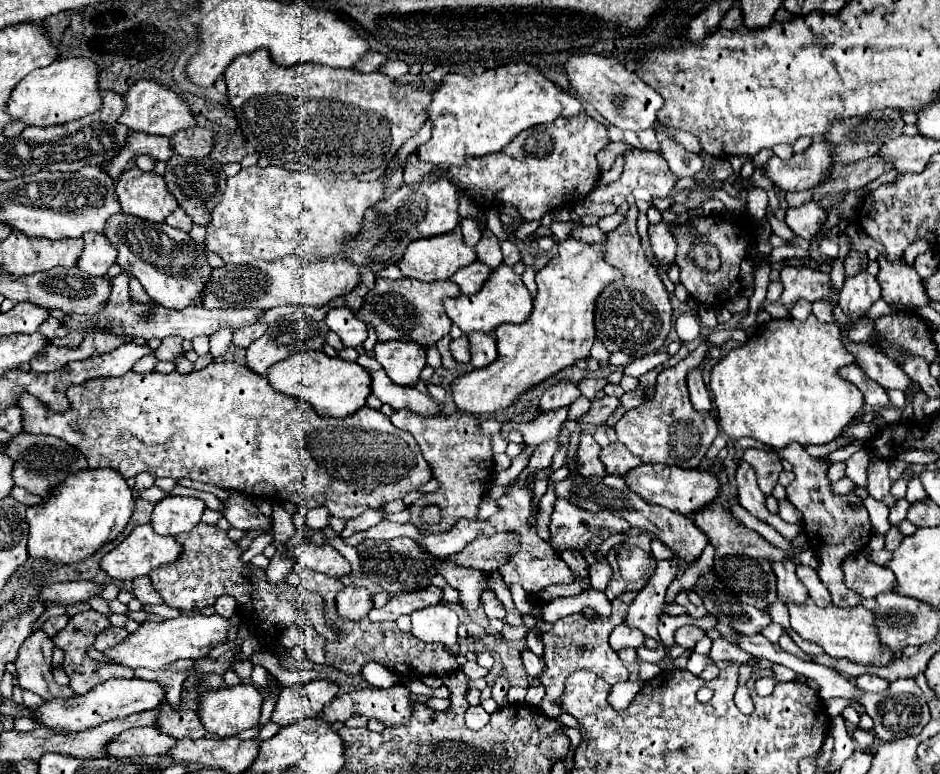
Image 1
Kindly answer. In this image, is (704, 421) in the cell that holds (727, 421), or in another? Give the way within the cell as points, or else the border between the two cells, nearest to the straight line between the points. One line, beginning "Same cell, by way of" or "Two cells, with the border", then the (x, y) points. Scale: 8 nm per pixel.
Two cells, with the border (705, 458), (705, 455), (709, 452), (708, 448), (710, 448), (712, 442), (715, 442), (716, 436), (718, 436), (717, 417), (715, 414)

